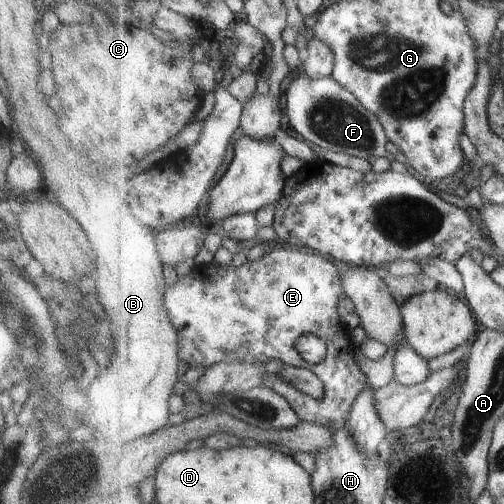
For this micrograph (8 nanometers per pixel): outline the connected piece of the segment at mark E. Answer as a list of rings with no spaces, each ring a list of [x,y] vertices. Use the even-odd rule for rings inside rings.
[[[282,245],[280,248],[277,246],[274,250],[266,252],[262,258],[253,262],[249,260],[241,266],[233,266],[233,264],[221,266],[211,262],[194,267],[191,274],[181,276],[175,284],[169,284],[165,290],[165,306],[178,332],[181,360],[188,368],[202,366],[206,369],[217,366],[221,362],[243,362],[257,366],[271,364],[273,360],[292,364],[297,368],[306,368],[323,382],[324,396],[318,399],[311,398],[299,392],[295,386],[279,382],[281,396],[284,396],[291,406],[295,406],[301,418],[307,418],[310,423],[345,428],[355,400],[361,396],[361,392],[365,392],[367,386],[371,385],[353,358],[353,349],[356,349],[357,345],[361,347],[359,342],[361,334],[345,327],[339,314],[339,302],[341,296],[345,296],[340,269],[340,264],[328,255],[317,254],[311,250],[305,252],[299,248],[283,248]],[[303,334],[314,334],[327,344],[326,360],[309,364],[297,352],[297,340]]]

